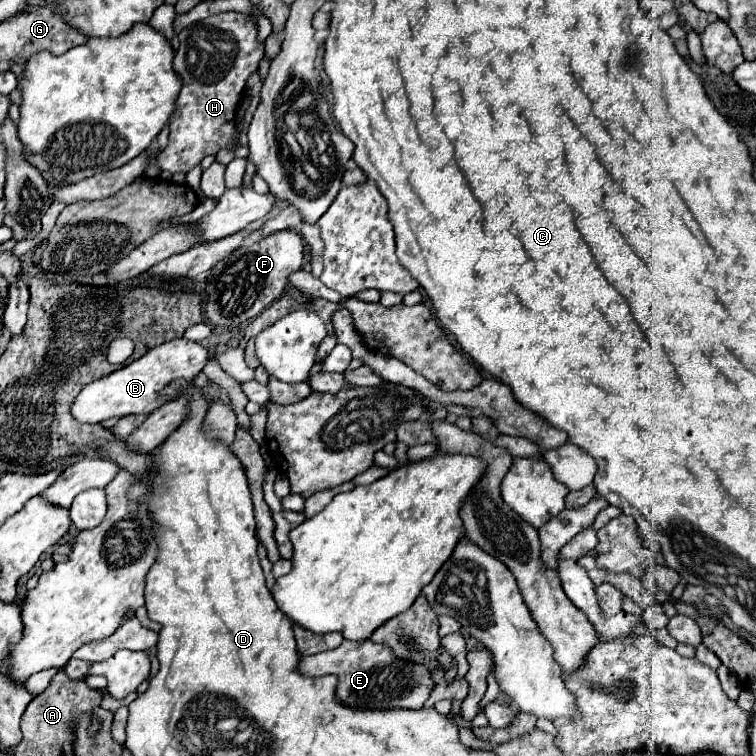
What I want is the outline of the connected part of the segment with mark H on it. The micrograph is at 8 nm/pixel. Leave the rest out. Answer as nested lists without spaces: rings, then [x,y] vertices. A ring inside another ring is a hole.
[[[225,11],[219,15],[211,15],[203,21],[197,21],[189,27],[185,27],[179,35],[179,49],[175,53],[173,67],[183,79],[183,89],[177,97],[177,109],[175,115],[169,123],[169,145],[165,151],[159,151],[157,155],[157,165],[163,171],[169,173],[189,173],[193,167],[197,167],[203,157],[207,155],[217,155],[221,149],[231,147],[235,157],[247,157],[249,151],[241,149],[237,143],[237,107],[241,103],[245,83],[253,71],[257,71],[257,65],[263,57],[263,45],[257,41],[257,27],[251,21],[249,15],[235,13],[235,11]]]

